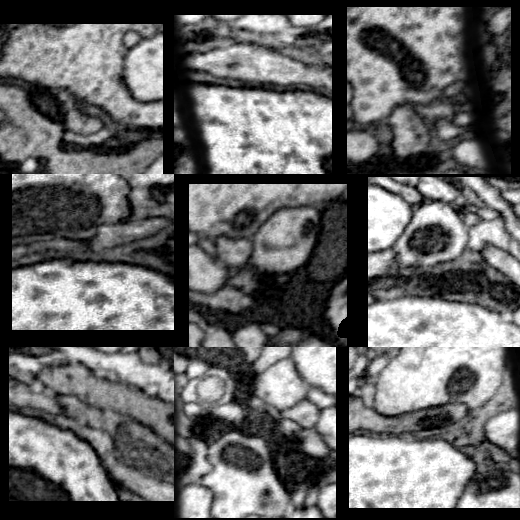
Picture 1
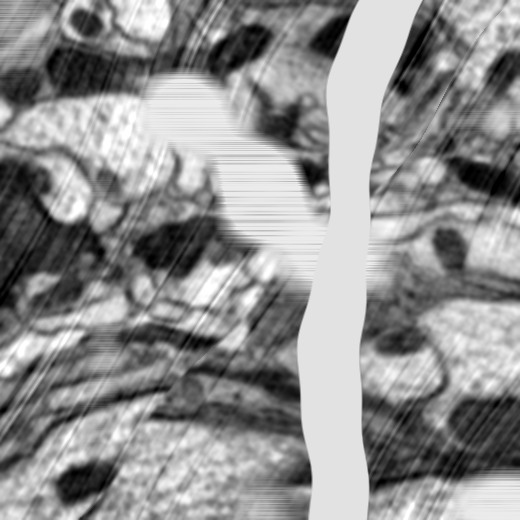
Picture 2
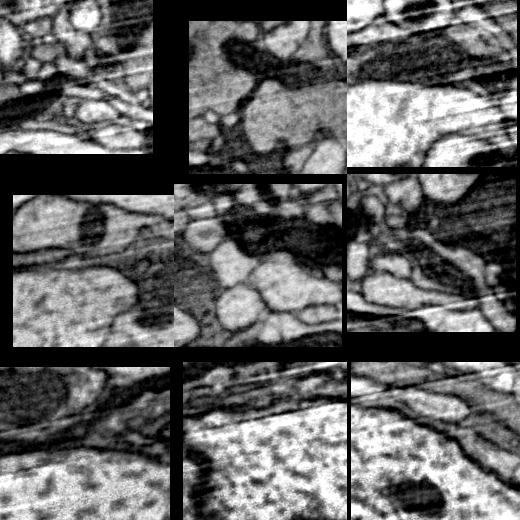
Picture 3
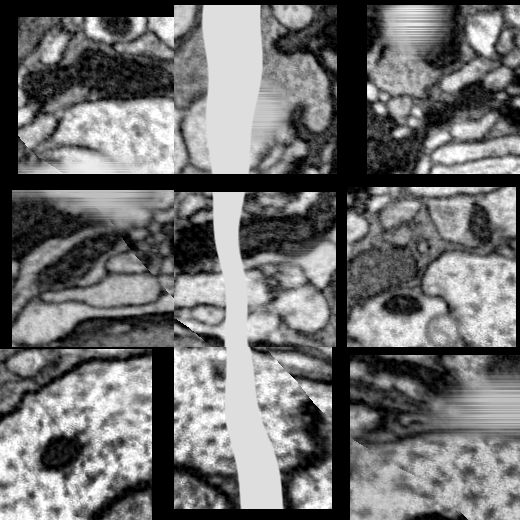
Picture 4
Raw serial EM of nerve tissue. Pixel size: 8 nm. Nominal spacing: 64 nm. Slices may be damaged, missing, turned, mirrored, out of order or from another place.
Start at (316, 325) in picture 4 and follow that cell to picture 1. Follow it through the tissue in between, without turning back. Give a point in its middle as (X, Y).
(193, 507)

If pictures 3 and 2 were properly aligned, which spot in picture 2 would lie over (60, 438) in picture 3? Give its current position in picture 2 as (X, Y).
(450, 467)

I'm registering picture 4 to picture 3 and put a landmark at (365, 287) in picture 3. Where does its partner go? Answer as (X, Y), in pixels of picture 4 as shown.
(152, 285)

